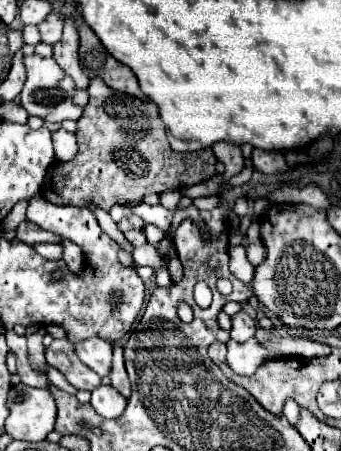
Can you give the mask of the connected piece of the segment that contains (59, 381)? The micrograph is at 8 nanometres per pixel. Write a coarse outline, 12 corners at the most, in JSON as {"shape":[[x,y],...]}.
{"shape":[[46,365],[47,377],[58,388],[75,395],[77,390],[55,368]]}

